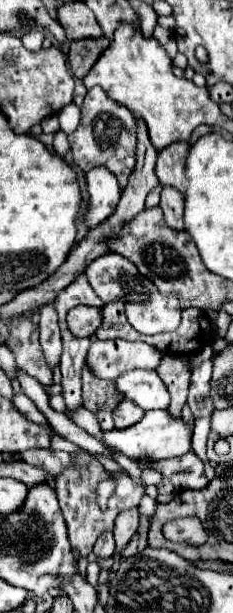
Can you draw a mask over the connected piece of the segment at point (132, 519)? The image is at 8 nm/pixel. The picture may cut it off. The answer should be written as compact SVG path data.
M129 509L129 511L121 513L121 515L115 519L113 535L115 535L115 541L117 541L117 549L119 549L119 551L123 551L123 547L129 543L129 539L131 539L133 533L137 531L137 525L139 525L137 509Z

